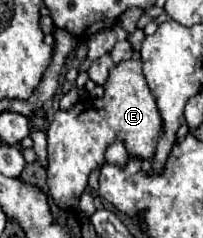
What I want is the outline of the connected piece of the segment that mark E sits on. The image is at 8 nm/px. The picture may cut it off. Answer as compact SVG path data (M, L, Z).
M126 59L118 63L106 83L104 97L78 101L70 111L56 111L48 125L48 189L54 203L62 207L78 207L78 197L86 189L92 169L104 163L104 151L114 139L122 139L130 155L150 159L154 155L162 119L152 91L142 73L142 61Z

